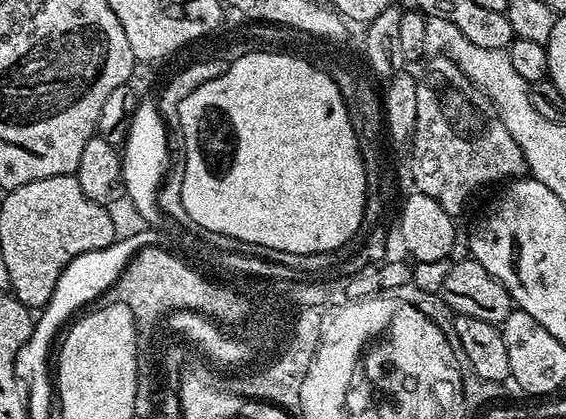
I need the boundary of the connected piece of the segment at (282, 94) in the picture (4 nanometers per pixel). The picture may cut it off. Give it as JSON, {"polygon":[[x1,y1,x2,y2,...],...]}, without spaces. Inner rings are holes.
{"polygon":[[258,51,248,53,232,62,230,68,222,74,204,81,180,103,180,126,184,131,187,146,187,159,184,165,184,185,182,191,182,209,186,210,197,224,214,233,226,235,227,240,239,239,242,243,255,243,261,249,284,249,284,253,324,253,338,251,360,229,361,219,365,213,366,179,365,165,362,163,361,151,358,148,357,135,352,131,348,109,340,89,334,83,329,70,321,71,313,67,306,59,297,59,294,53,276,51]]}

